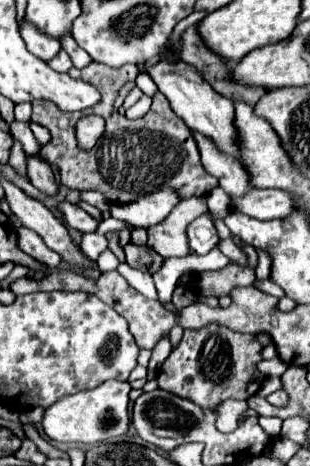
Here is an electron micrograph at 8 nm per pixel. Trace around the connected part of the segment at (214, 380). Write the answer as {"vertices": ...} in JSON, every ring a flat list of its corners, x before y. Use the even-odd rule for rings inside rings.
{"vertices":[[219,324,201,330,185,330,179,346,163,362,157,384,161,390,201,404,201,408,217,408,227,398,247,400,255,396,265,380,265,374,257,370,257,364,263,360,261,350,263,346,257,336,241,336]]}

